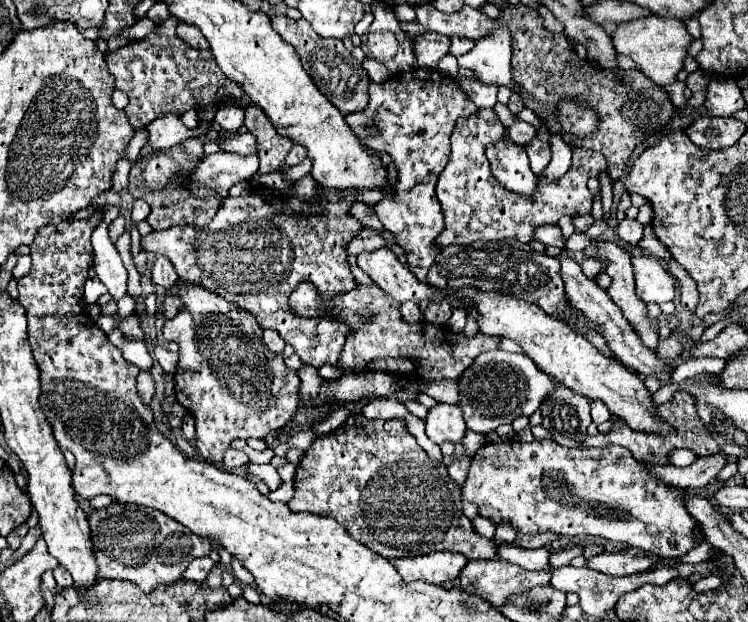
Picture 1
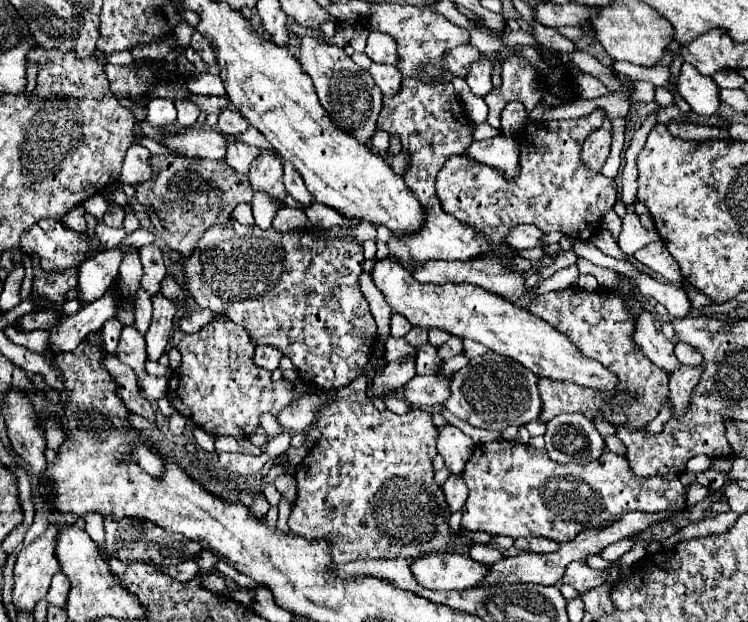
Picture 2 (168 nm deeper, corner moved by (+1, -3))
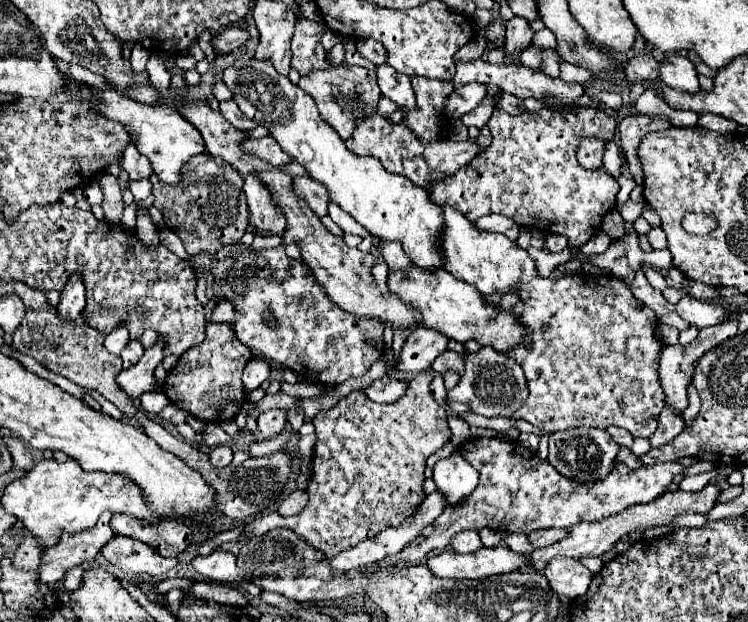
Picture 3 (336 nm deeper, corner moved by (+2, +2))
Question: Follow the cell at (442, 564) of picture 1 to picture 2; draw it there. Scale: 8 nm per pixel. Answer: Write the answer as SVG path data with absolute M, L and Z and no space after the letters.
M445 552L429 554L411 564L411 570L421 586L431 590L463 590L479 586L487 576L489 566L483 566L469 556Z

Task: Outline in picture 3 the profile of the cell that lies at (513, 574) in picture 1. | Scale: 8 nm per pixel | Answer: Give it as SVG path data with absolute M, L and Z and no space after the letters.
M708 483L702 491L698 493L686 493L686 491L676 491L676 493L664 493L662 497L658 497L656 501L650 503L640 503L634 507L624 509L618 515L612 515L610 519L604 521L582 521L580 525L574 525L568 533L568 537L560 539L558 543L544 547L544 549L534 549L534 553L528 557L532 561L532 569L534 571L544 571L548 561L556 555L564 557L572 557L572 559L584 559L584 557L600 557L602 553L610 551L614 547L616 541L620 541L622 537L626 537L632 531L646 531L646 529L654 529L654 527L664 527L670 525L674 521L674 517L684 515L684 513L708 513L714 505L716 505L716 497L720 493L720 487L716 483Z

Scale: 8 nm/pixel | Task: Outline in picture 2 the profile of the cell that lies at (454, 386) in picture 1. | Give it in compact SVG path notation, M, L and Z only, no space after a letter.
M415 376L405 386L405 400L413 408L437 406L449 398L449 382L435 376Z

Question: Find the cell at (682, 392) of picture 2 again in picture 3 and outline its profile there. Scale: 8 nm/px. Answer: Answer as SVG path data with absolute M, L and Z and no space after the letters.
M664 407L662 413L660 413L660 419L658 419L658 429L656 429L656 433L650 437L652 447L660 447L660 445L670 443L678 433L682 433L682 429L684 429L684 419L682 419L682 415L676 417L676 413L672 413L672 409Z

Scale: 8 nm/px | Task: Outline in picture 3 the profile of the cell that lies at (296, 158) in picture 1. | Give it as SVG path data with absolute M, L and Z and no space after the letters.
M294 177L294 183L292 183L292 189L294 193L308 203L308 207L318 215L326 215L326 207L328 207L328 191L324 191L324 187L310 179L310 177Z

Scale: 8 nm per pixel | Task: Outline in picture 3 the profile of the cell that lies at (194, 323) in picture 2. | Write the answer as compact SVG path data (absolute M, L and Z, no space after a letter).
M222 301L220 305L214 305L210 313L210 321L214 323L232 323L234 321L234 309L228 301Z

